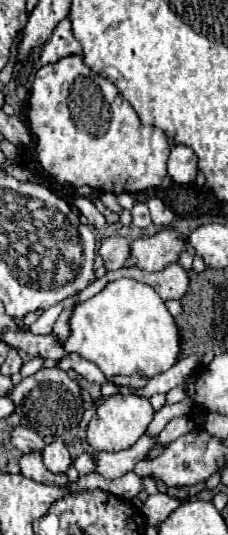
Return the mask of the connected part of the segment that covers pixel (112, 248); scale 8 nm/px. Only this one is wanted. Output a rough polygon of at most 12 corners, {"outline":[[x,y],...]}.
{"outline":[[121,236],[103,240],[99,254],[107,270],[123,268],[131,242]]}

